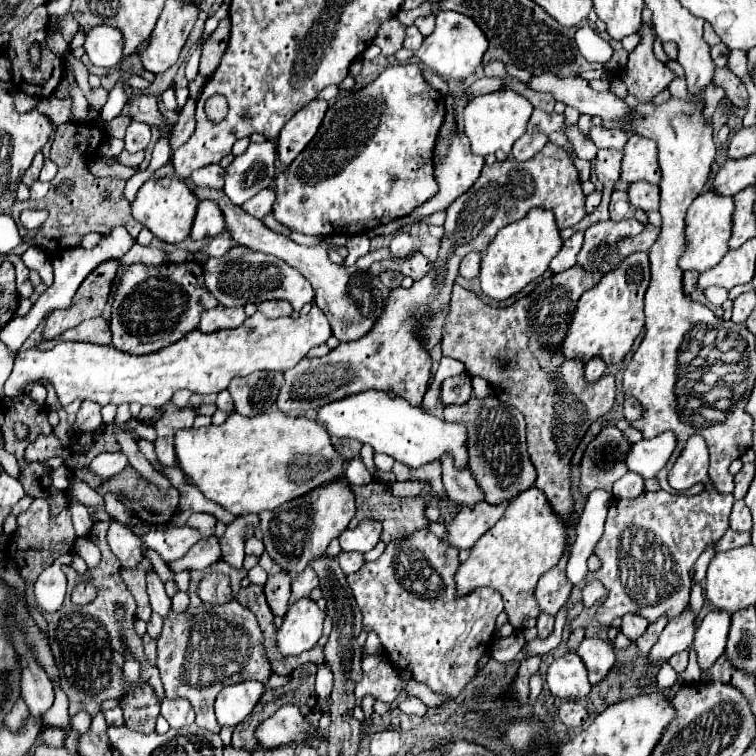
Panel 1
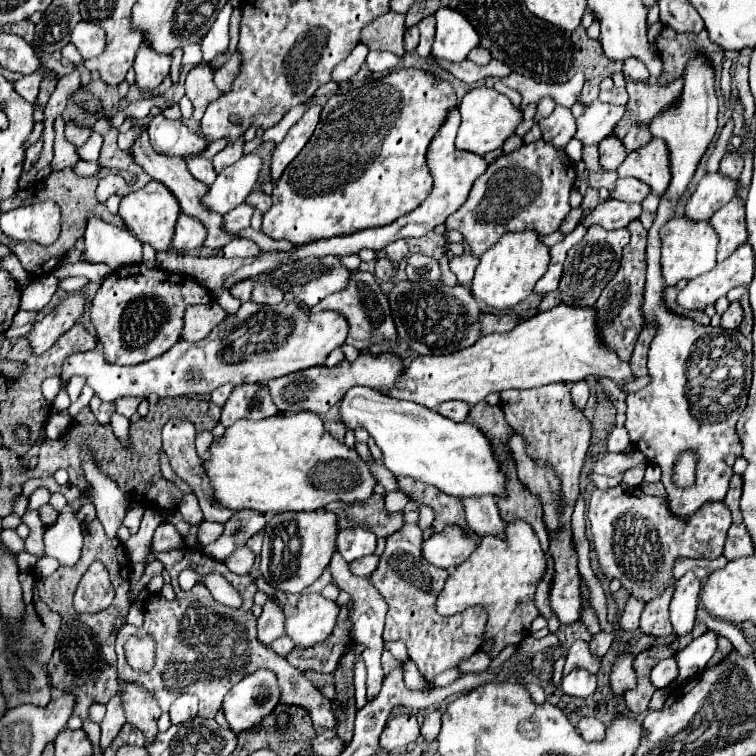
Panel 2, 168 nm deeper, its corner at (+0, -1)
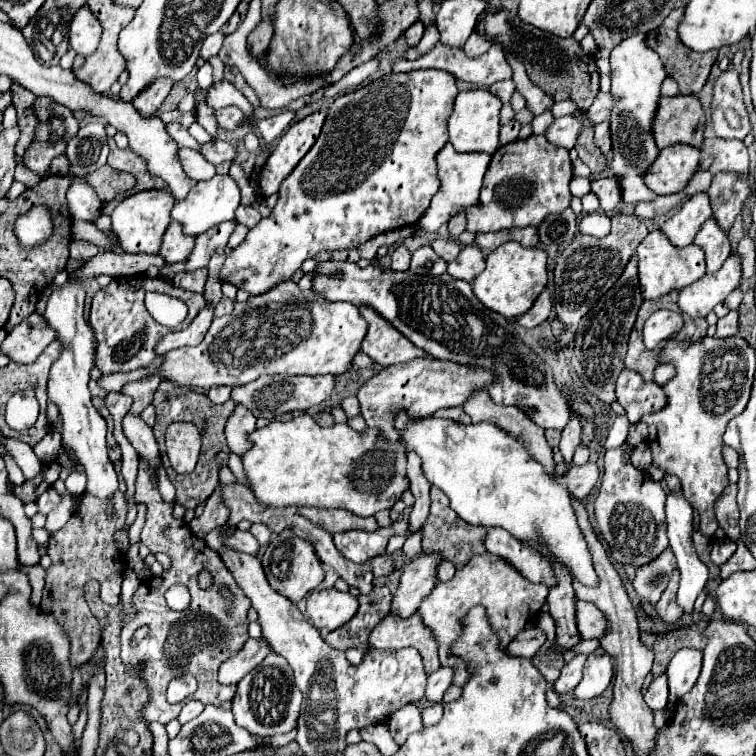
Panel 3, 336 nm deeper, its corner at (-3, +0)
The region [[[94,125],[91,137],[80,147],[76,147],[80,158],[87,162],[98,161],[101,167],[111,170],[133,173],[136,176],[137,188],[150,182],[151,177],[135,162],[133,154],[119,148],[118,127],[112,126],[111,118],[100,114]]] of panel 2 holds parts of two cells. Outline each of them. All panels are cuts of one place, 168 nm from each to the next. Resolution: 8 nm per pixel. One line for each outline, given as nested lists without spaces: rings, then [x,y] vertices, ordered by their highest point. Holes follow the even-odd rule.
[[[100,114],[93,126],[93,130],[102,133],[104,147],[102,147],[98,164],[111,170],[127,171],[136,176],[137,188],[150,182],[151,177],[134,160],[130,151],[121,150],[118,145],[118,127],[112,126],[111,118]]]
[[[94,131],[84,144],[76,147],[76,151],[82,160],[87,162],[99,161],[102,147],[104,147],[103,141],[102,133]]]

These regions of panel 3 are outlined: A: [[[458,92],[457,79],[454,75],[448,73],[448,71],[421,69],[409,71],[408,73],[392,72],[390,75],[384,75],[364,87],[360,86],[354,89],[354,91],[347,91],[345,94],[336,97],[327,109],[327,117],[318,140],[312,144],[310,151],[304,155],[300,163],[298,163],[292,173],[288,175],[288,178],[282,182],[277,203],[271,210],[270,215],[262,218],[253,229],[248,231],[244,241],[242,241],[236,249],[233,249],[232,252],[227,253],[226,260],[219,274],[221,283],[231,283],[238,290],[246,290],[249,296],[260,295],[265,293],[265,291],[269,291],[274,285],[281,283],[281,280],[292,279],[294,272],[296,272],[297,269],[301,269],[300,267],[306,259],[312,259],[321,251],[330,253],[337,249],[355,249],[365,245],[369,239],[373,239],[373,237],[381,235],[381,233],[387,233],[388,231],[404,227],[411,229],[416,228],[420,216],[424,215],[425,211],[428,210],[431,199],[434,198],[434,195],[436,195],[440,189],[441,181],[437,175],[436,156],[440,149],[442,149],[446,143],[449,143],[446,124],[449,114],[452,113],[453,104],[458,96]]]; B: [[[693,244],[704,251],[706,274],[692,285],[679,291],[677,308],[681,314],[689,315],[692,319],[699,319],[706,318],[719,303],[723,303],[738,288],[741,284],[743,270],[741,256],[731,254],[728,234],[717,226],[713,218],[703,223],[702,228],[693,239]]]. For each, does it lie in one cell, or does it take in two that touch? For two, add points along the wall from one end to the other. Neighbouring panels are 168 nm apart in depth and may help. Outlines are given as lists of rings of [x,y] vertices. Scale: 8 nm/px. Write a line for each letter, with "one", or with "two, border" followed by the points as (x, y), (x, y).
A: one
B: two, border (731, 254), (718, 270), (706, 274)

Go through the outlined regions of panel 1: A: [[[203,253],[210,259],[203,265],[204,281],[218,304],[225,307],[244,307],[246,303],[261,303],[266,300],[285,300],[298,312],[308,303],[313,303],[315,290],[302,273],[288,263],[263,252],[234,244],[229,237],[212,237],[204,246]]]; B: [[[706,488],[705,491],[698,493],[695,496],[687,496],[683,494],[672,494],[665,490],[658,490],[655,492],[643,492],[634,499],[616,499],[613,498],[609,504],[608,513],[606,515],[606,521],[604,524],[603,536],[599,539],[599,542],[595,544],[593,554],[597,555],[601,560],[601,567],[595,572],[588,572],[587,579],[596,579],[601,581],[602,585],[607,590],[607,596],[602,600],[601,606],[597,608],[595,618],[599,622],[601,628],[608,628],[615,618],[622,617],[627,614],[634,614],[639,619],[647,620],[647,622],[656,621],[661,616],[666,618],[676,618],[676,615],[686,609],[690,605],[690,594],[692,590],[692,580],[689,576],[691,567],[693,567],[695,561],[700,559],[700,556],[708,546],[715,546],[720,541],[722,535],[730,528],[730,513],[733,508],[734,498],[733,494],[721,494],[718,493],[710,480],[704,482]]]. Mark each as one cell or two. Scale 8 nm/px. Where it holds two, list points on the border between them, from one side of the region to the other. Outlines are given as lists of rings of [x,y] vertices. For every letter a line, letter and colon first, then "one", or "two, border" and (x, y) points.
A: two, border (234, 244), (224, 254), (210, 257)
B: one

